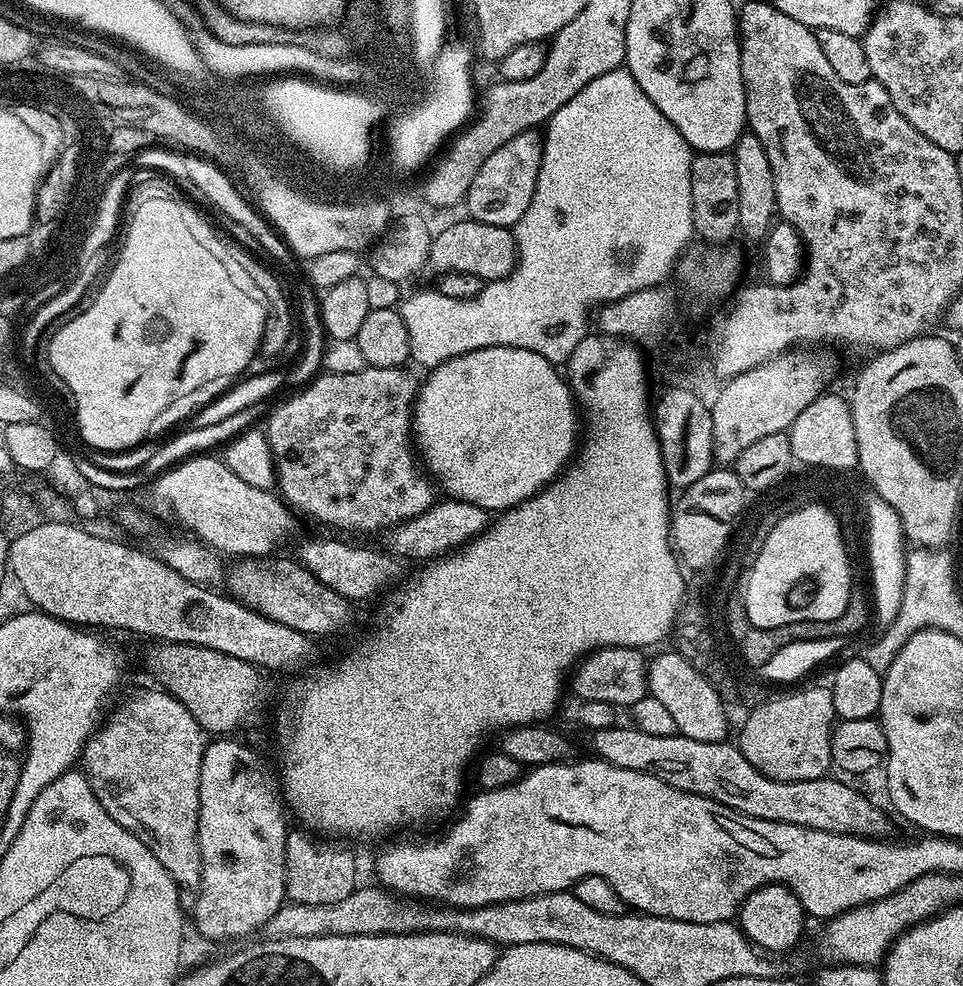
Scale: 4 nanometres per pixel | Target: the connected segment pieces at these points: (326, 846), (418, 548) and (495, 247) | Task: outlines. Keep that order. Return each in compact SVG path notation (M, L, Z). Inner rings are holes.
M299 830L289 831L288 841L284 847L284 894L285 897L291 903L294 904L305 904L306 906L326 906L327 904L333 904L334 902L342 902L342 898L350 898L350 894L356 891L358 887L358 881L356 881L356 856L348 848L343 848L343 843L337 842L332 838L317 838L315 835L309 834L307 831Z
M444 498L441 501L441 504L440 501L433 503L432 507L427 508L422 514L392 525L383 537L385 538L383 547L391 555L403 558L405 561L416 559L416 562L427 562L437 556L445 555L449 550L464 547L468 541L479 536L488 527L490 516L483 508L451 498Z
M471 218L456 220L448 224L432 237L429 248L427 267L433 268L436 274L461 272L474 274L481 282L491 282L506 278L516 269L516 239L512 228L490 226Z

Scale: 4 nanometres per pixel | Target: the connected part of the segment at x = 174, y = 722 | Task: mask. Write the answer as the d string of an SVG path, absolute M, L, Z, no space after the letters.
M163 690L140 692L132 696L116 713L112 720L105 719L84 744L82 771L88 777L94 790L94 798L126 830L130 830L144 842L158 862L170 874L170 878L180 889L180 907L195 909L196 893L200 891L202 878L202 858L198 834L198 810L200 809L200 774L202 754L206 747L206 733L198 726L194 714L178 698Z

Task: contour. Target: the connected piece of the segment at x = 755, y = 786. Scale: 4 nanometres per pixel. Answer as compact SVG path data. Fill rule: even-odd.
M629 726L627 728L606 728L598 729L591 733L592 748L597 757L606 762L610 762L614 766L622 766L626 770L638 770L639 772L645 772L646 774L654 774L654 778L662 778L662 782L666 782L670 786L674 786L678 790L686 790L690 794L698 794L699 796L705 796L710 798L714 802L718 802L722 806L727 808L733 808L736 812L740 812L743 816L753 816L759 820L769 820L775 824L793 824L794 826L802 826L803 828L813 828L814 830L826 830L827 832L833 832L834 834L850 834L851 836L867 836L869 838L884 838L889 835L888 832L888 816L879 808L876 804L871 804L862 793L856 788L851 788L848 784L843 784L840 780L832 780L831 775L823 776L822 778L814 778L813 780L803 780L802 782L782 782L781 780L775 780L774 778L766 778L758 771L754 766L750 766L750 762L746 762L746 758L739 750L739 747L732 742L694 742L694 738L686 738L679 734L668 737L659 737L657 735L651 735L643 733L638 727Z

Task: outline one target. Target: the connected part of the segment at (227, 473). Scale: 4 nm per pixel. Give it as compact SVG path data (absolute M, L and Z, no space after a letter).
M216 454L192 456L188 460L173 464L167 472L160 473L151 481L151 488L152 493L149 494L148 500L152 503L153 513L156 511L169 516L174 523L185 528L185 533L191 534L203 545L211 546L224 556L236 556L232 558L267 557L267 552L274 551L295 530L296 520L298 521L297 513L289 508L275 491L255 488L242 482L242 479L238 478Z

